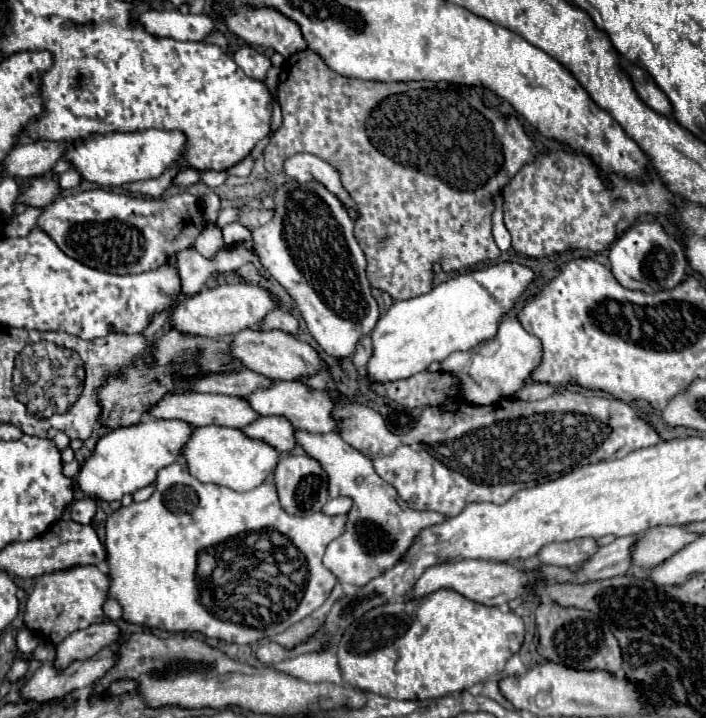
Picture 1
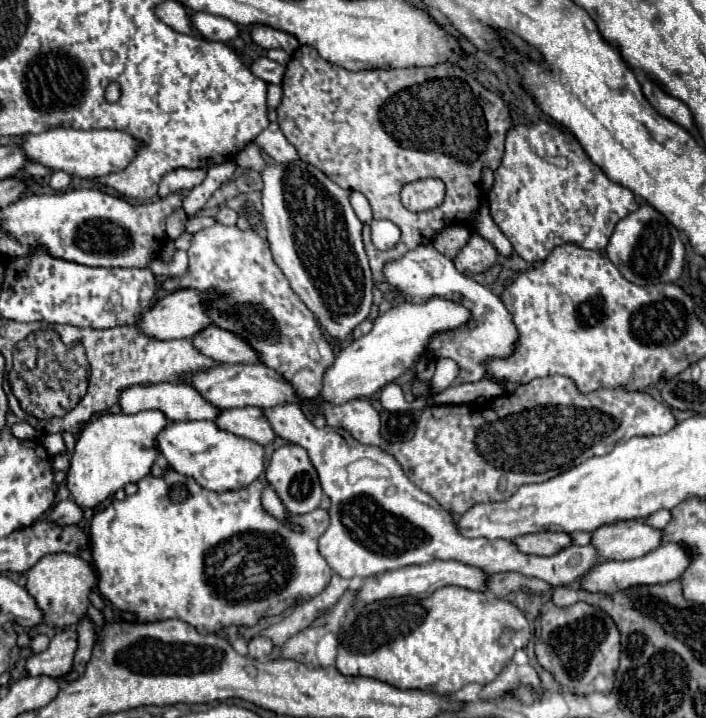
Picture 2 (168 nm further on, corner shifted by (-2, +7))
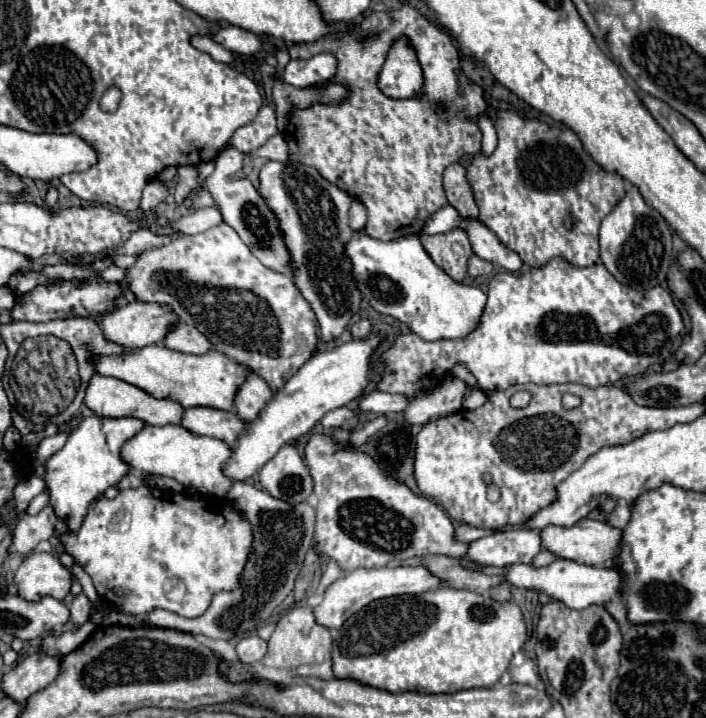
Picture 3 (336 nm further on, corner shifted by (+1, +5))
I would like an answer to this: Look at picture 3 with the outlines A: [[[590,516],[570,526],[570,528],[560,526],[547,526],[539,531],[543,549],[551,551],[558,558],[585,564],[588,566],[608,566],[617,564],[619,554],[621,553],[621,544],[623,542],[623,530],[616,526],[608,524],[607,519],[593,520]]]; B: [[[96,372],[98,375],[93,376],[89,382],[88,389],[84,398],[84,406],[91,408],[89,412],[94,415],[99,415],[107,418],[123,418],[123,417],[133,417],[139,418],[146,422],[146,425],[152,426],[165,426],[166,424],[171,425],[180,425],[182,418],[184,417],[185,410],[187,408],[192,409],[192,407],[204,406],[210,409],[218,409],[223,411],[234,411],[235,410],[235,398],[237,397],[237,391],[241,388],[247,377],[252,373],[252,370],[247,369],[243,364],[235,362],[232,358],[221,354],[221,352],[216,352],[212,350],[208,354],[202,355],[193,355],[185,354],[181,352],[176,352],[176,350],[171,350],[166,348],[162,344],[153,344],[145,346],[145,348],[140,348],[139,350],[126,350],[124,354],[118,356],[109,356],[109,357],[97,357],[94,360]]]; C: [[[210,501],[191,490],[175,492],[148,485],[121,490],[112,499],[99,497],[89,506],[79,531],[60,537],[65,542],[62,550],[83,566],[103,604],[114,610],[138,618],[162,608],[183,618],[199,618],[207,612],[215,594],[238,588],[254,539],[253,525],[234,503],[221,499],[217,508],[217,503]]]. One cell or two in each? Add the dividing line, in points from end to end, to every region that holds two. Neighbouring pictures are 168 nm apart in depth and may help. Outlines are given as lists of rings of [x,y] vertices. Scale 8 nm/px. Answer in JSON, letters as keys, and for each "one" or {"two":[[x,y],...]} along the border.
{"A":"one","B":{"two":[[98,375],[119,377],[130,384],[141,387],[154,397],[170,397],[186,408]]},"C":"one"}

